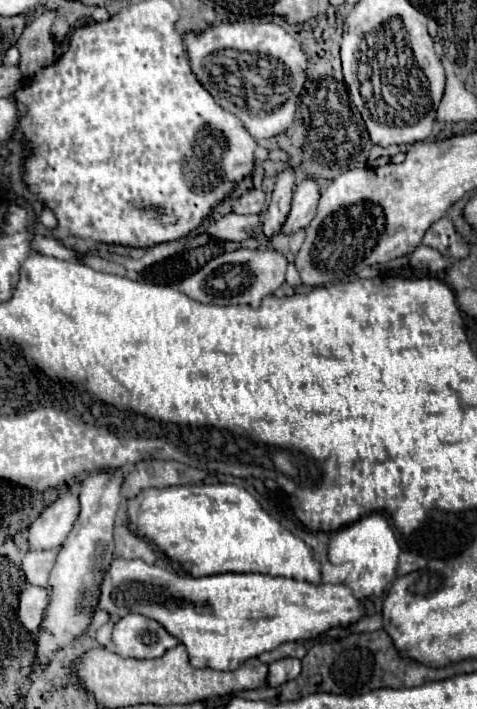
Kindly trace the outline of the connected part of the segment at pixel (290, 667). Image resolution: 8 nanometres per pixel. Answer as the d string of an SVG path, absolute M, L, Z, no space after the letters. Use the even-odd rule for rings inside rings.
M282 658L268 666L266 684L268 686L280 686L288 680L294 680L300 674L300 660L298 658Z

